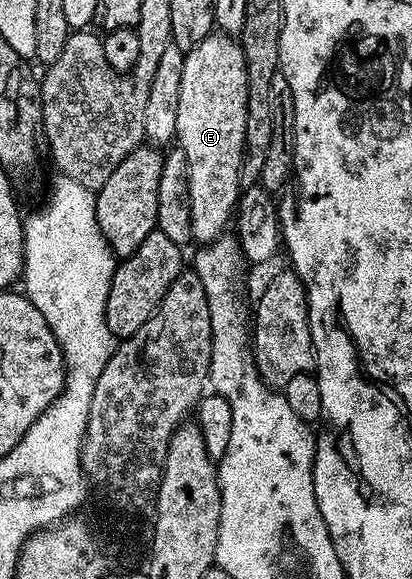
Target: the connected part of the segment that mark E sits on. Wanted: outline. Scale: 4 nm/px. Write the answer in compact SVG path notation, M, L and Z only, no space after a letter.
M224 33L209 35L195 49L185 52L183 85L179 85L179 121L176 146L187 153L191 233L198 244L210 243L230 226L241 186L241 158L245 152L243 129L247 129L247 69L240 42Z

